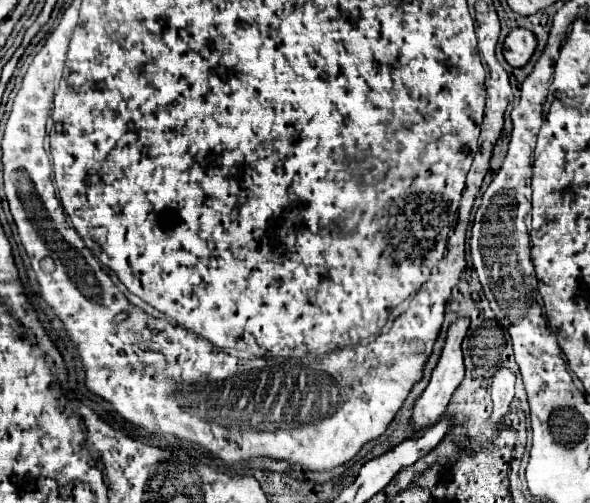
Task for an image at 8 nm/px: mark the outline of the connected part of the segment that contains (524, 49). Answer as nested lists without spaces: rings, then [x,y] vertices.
[[[514,28],[504,40],[504,58],[510,66],[524,66],[536,50],[536,36],[526,28]]]

